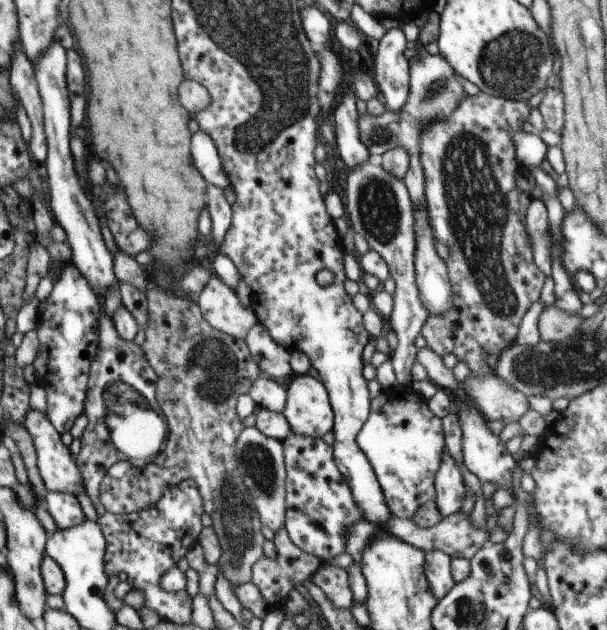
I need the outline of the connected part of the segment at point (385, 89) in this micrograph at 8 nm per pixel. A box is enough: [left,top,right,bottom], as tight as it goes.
[374,28,410,111]

